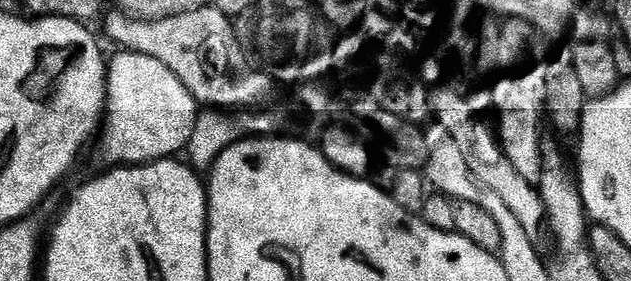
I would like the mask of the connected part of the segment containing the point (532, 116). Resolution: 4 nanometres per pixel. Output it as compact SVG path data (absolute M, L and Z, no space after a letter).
M543 66L532 67L517 79L504 79L494 91L494 111L500 114L500 136L498 142L505 160L525 177L532 177L542 167L542 146L540 147L540 114L545 114L545 91L547 77Z

